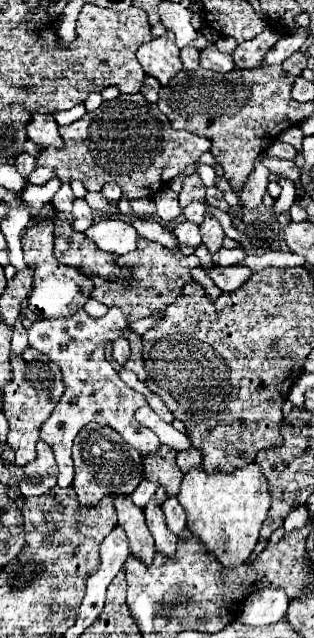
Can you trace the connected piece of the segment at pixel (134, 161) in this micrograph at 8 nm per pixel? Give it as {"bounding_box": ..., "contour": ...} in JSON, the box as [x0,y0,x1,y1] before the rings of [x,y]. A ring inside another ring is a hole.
{"bounding_box":[30,94,210,200],"contour":[[[120,94],[114,100],[102,102],[94,112],[76,120],[70,126],[60,128],[64,148],[46,148],[38,156],[38,166],[30,174],[30,184],[46,184],[50,178],[62,178],[62,182],[80,180],[86,190],[100,190],[102,184],[116,182],[128,200],[154,198],[168,182],[192,166],[200,154],[210,150],[210,140],[192,132],[178,132],[170,126],[168,118],[156,104],[136,94]]]}

